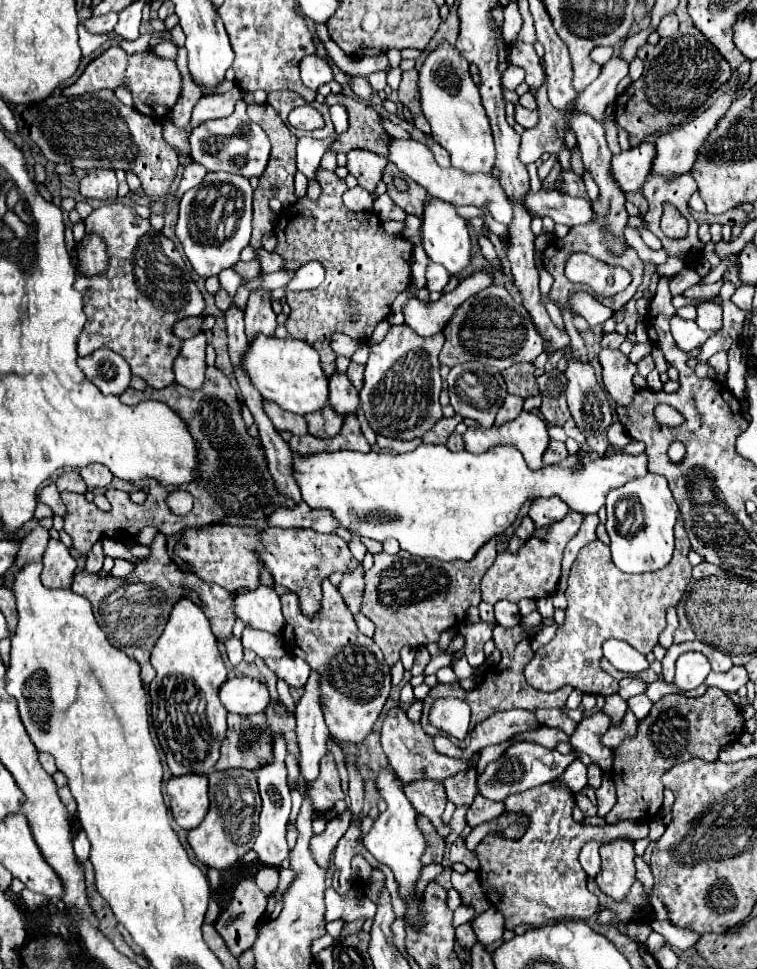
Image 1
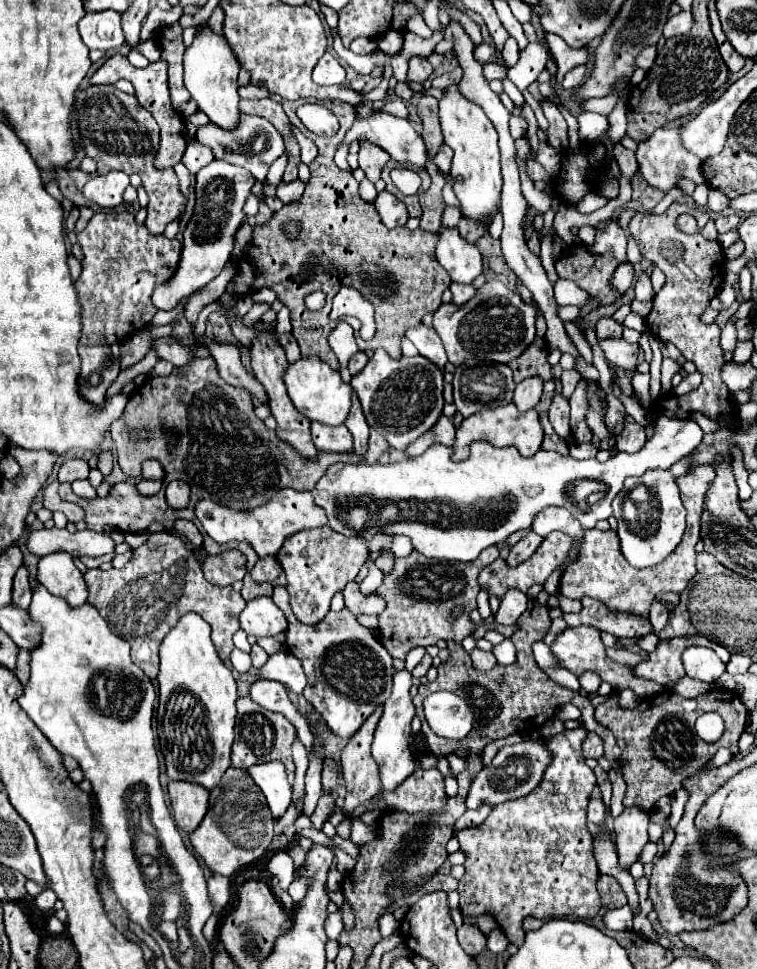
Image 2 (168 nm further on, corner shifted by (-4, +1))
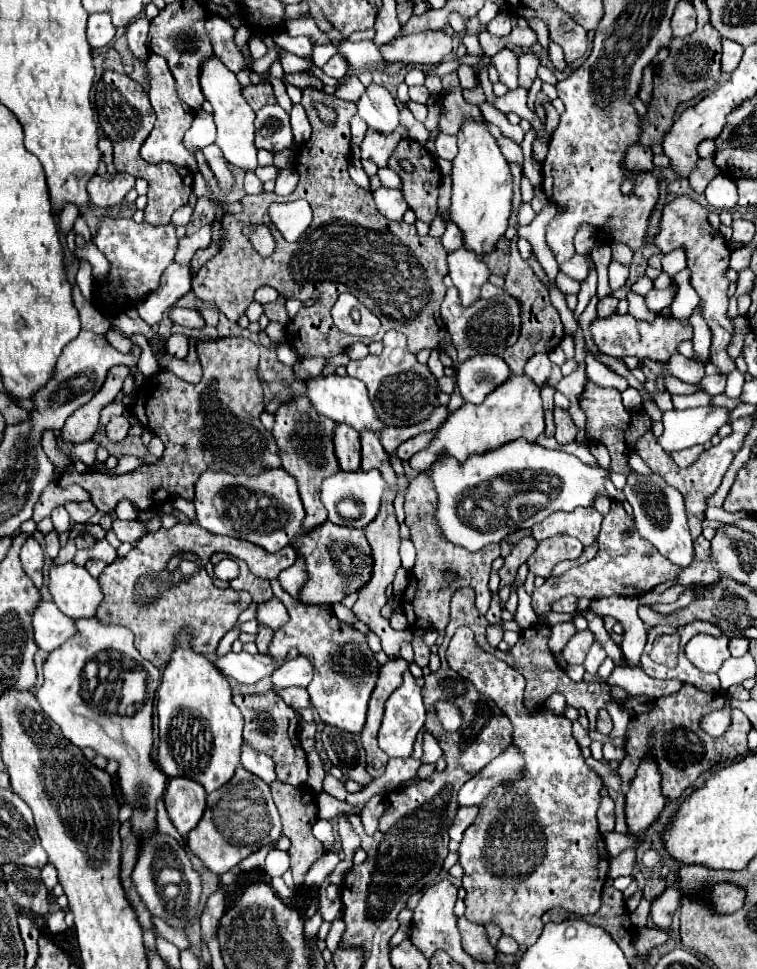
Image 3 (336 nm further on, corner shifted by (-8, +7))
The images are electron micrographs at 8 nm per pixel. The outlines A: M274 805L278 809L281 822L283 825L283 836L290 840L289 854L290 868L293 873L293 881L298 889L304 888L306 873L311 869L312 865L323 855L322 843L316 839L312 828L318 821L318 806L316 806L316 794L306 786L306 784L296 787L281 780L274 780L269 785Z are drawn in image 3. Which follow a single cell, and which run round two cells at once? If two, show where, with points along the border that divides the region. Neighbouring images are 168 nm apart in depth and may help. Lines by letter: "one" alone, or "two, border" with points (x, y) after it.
A: one

